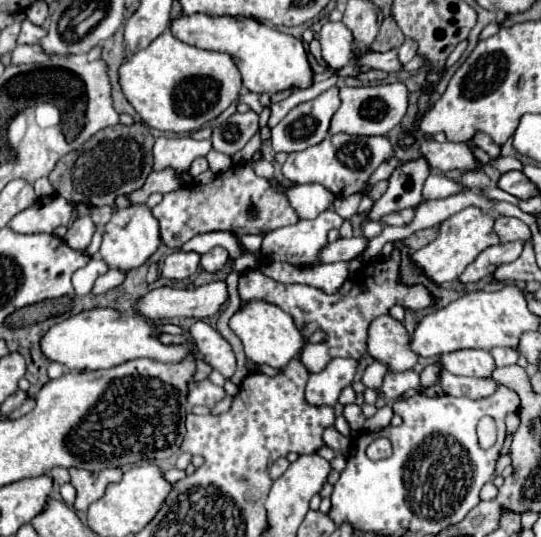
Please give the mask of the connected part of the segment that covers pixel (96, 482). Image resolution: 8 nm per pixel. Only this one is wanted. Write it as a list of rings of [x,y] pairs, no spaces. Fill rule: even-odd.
[[[70,469],[72,485],[76,489],[76,501],[74,509],[76,511],[86,511],[94,501],[98,501],[104,495],[104,489],[108,483],[118,481],[122,477],[120,469],[104,469],[100,473],[84,471],[84,469]]]

